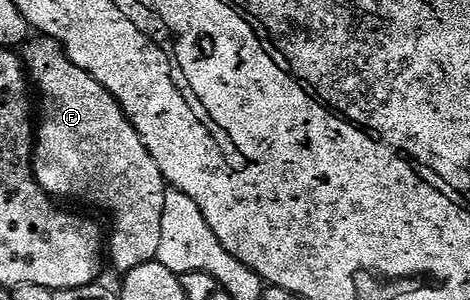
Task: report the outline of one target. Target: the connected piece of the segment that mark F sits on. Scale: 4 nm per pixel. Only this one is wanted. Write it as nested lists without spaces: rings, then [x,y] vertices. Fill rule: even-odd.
[[[32,36],[22,46],[21,56],[34,92],[38,100],[39,97],[43,100],[43,118],[37,121],[33,154],[35,178],[39,185],[56,198],[76,197],[79,201],[88,201],[104,209],[111,216],[109,261],[119,268],[120,274],[129,272],[133,267],[141,267],[141,263],[156,260],[161,247],[161,217],[165,215],[165,195],[169,192],[169,186],[161,175],[161,167],[157,167],[153,155],[149,155],[141,135],[137,135],[119,101],[109,95],[109,91],[105,91],[93,75],[74,65],[51,37]]]

